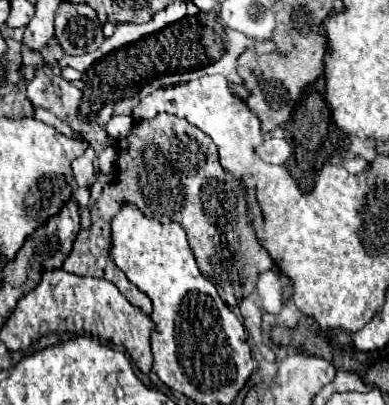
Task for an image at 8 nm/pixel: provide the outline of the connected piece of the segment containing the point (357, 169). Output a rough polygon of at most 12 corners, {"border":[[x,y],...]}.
{"border":[[361,157],[346,158],[350,173],[359,174],[369,163]]}

